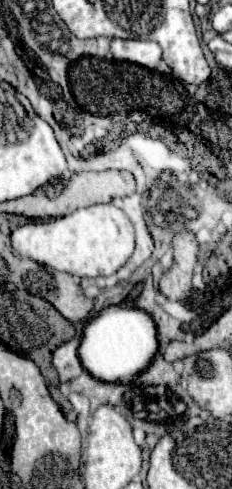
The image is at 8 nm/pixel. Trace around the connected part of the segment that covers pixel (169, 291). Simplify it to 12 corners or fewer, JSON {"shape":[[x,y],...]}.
{"shape":[[194,233],[174,237],[174,265],[160,293],[186,301],[192,293],[198,243]]}

